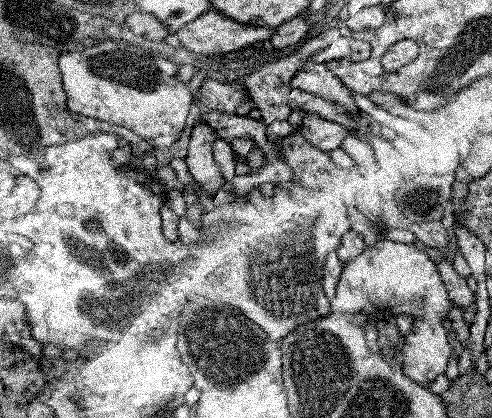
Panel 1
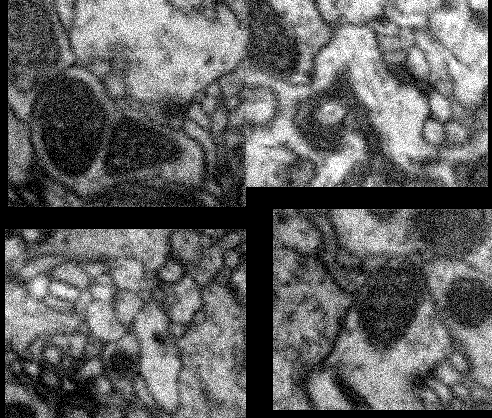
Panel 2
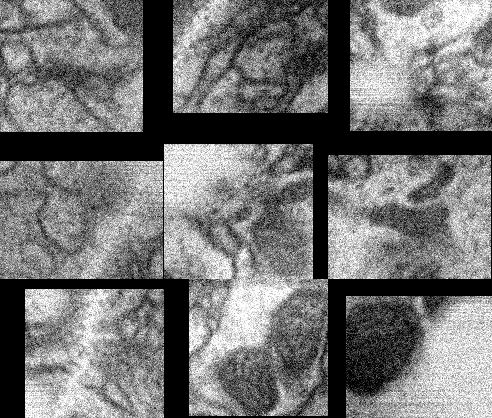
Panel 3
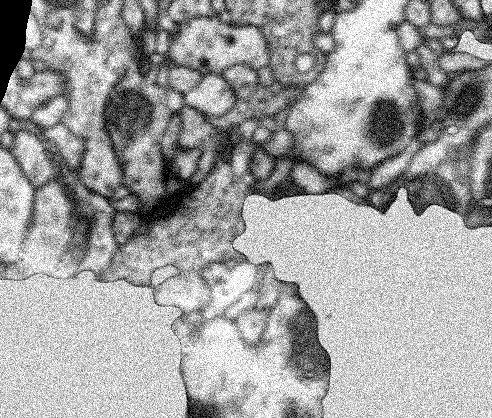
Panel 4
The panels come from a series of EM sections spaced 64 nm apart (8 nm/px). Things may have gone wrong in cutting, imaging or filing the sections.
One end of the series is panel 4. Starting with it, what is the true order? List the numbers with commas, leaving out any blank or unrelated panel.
4, 2, 1, 3

